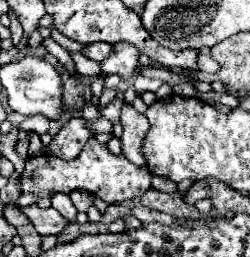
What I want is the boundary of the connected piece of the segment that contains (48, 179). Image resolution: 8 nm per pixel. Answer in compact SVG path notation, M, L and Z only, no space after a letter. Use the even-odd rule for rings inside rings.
M92 136L86 142L80 156L72 162L60 160L50 154L40 154L36 158L30 158L26 162L26 168L22 174L22 194L18 198L18 204L30 206L30 204L36 204L38 198L52 198L58 192L70 194L72 190L84 190L98 198L104 198L104 202L108 202L108 204L118 204L124 200L140 198L150 188L150 178L152 178L152 174L148 172L148 168L134 166L124 154L120 154L120 156L112 154L106 144L98 142Z

